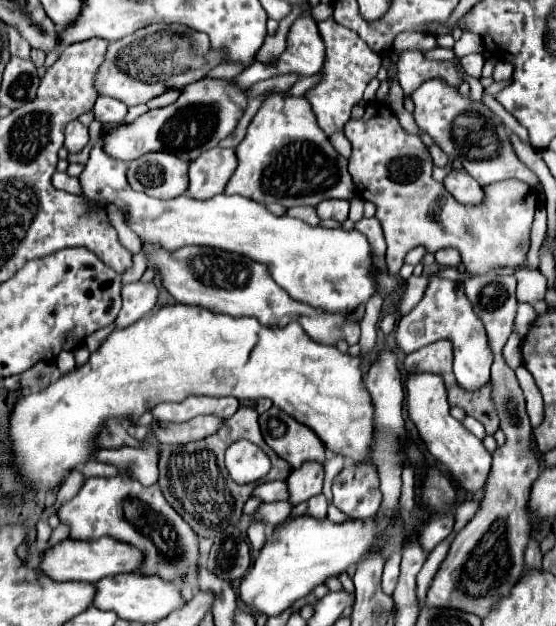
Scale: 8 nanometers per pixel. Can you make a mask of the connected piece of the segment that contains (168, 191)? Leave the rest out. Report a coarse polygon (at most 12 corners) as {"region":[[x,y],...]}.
{"region":[[165,151],[129,163],[135,191],[173,199],[187,191],[187,161]]}

